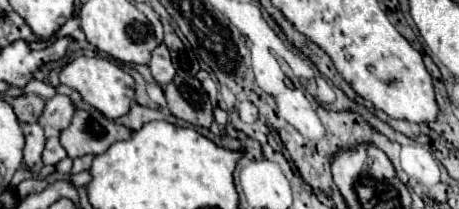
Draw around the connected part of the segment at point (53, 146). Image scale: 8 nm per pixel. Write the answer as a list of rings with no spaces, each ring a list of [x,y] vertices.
[[[56,136],[48,138],[48,140],[46,140],[46,148],[44,148],[44,152],[42,152],[42,162],[54,166],[54,164],[60,162],[62,158],[66,158],[66,150],[62,148],[60,140],[58,140]]]

